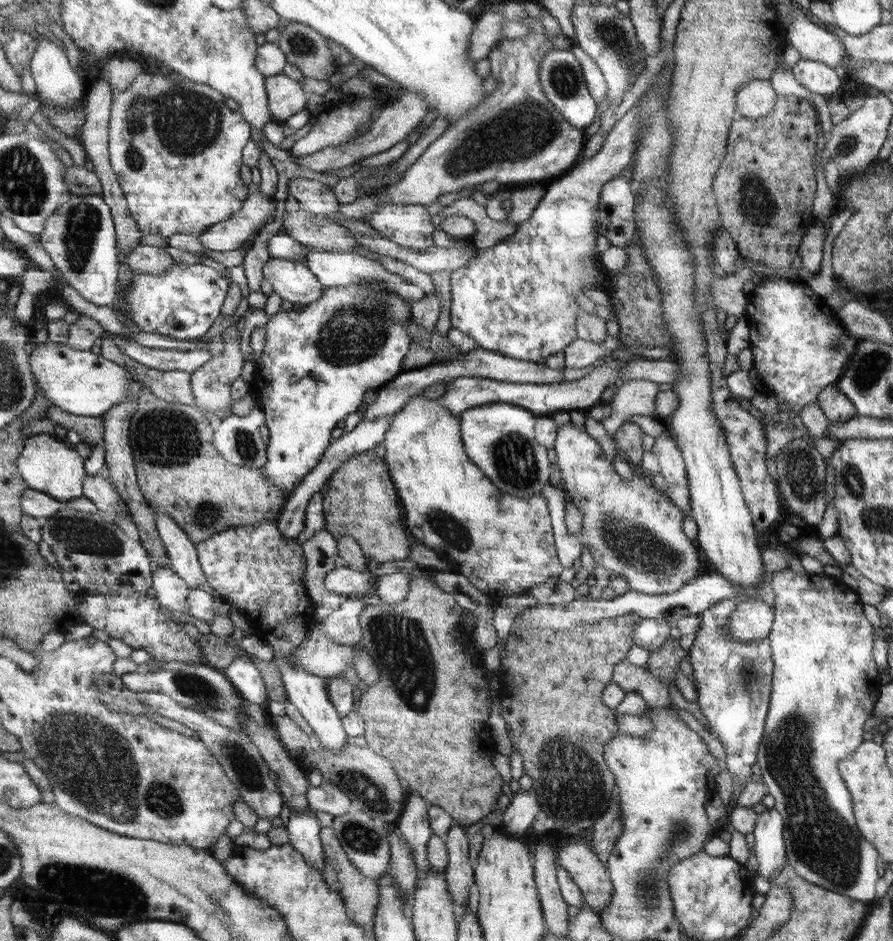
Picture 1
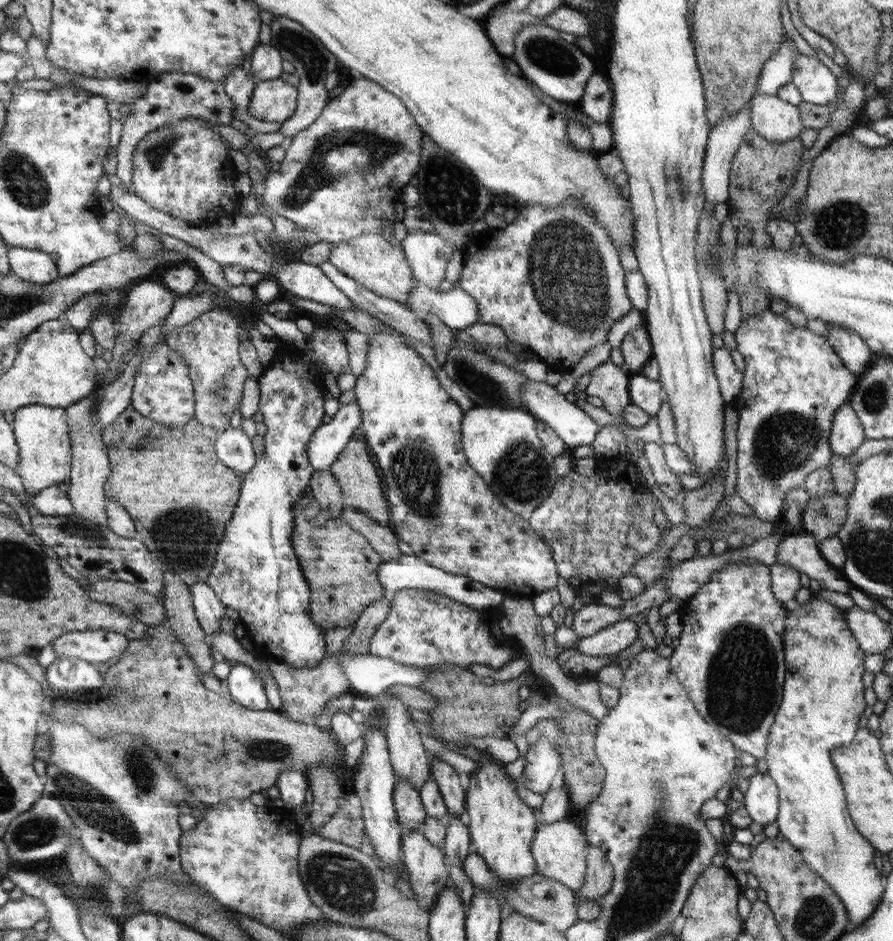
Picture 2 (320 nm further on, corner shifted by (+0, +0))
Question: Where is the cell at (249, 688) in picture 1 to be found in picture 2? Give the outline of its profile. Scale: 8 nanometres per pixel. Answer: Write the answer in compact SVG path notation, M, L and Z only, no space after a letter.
M245 664L234 665L224 685L225 692L242 706L256 710L271 709L268 695L265 693L265 683L254 667Z

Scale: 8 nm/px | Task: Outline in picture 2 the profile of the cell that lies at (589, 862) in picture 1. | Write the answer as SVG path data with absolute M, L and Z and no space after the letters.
M566 819L552 824L538 826L538 834L534 834L533 858L536 860L538 873L564 884L574 892L578 892L586 884L586 854L584 848L588 846L584 832Z

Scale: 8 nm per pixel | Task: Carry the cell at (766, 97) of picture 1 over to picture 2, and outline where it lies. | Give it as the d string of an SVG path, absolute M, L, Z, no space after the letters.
M756 94L751 99L751 127L768 142L788 142L793 138L800 137L805 127L802 123L798 105L792 105L778 95Z

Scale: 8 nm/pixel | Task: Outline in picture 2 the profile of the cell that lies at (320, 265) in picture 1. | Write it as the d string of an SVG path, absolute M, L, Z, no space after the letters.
M415 281L404 306L420 316L426 313L438 316L453 332L462 331L479 322L478 302L462 287L454 287L447 292L434 292L425 284Z

